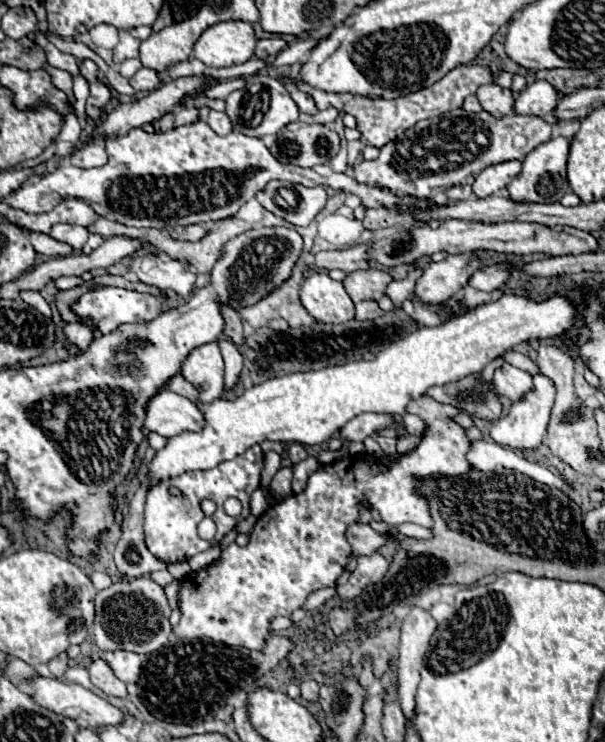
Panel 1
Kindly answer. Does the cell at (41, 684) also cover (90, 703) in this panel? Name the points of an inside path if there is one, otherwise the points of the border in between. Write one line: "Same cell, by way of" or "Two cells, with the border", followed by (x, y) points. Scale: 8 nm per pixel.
Same cell, by way of (66, 694)

